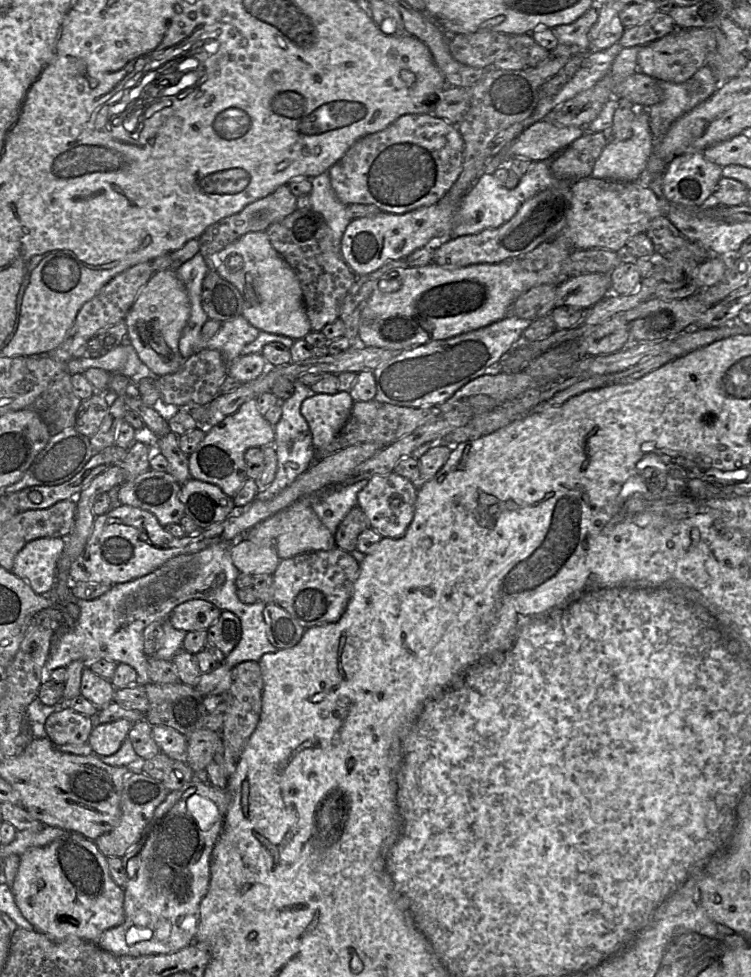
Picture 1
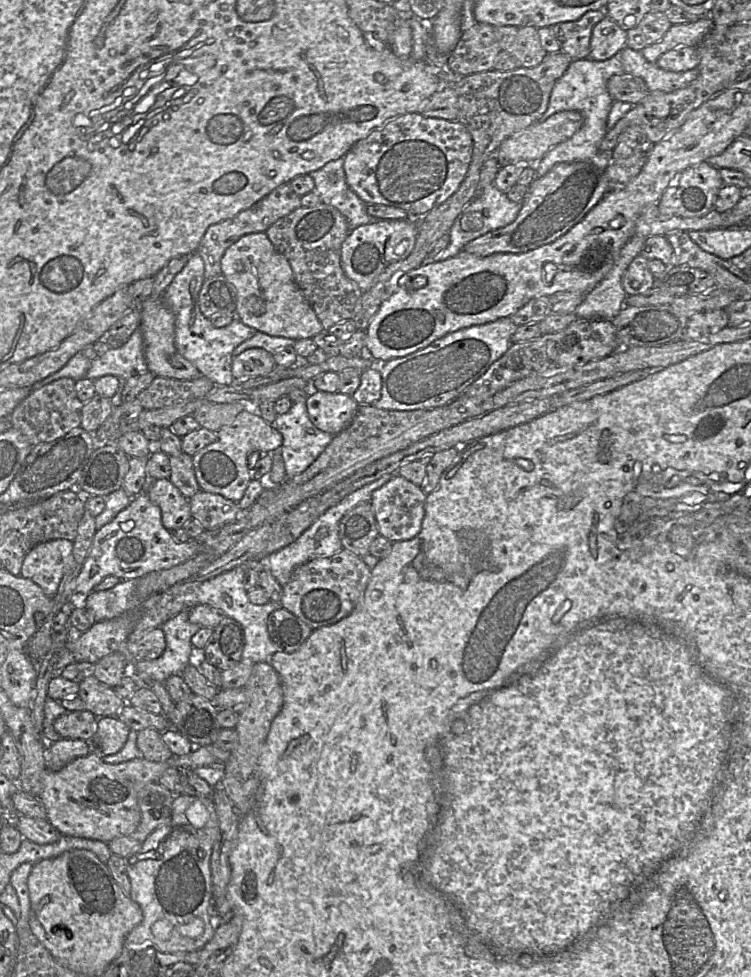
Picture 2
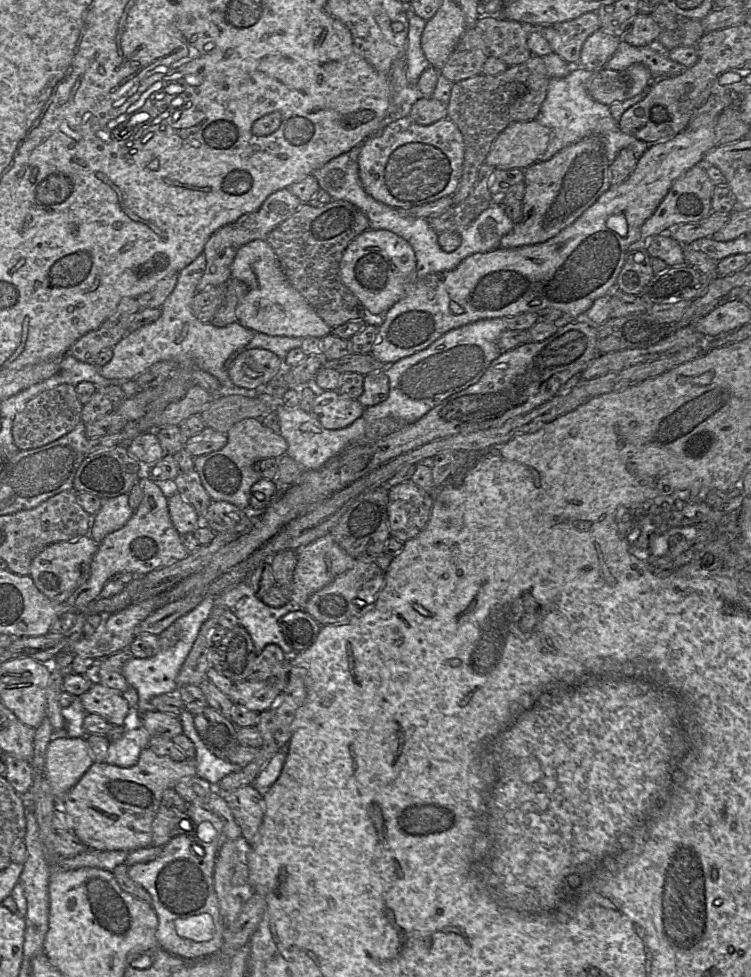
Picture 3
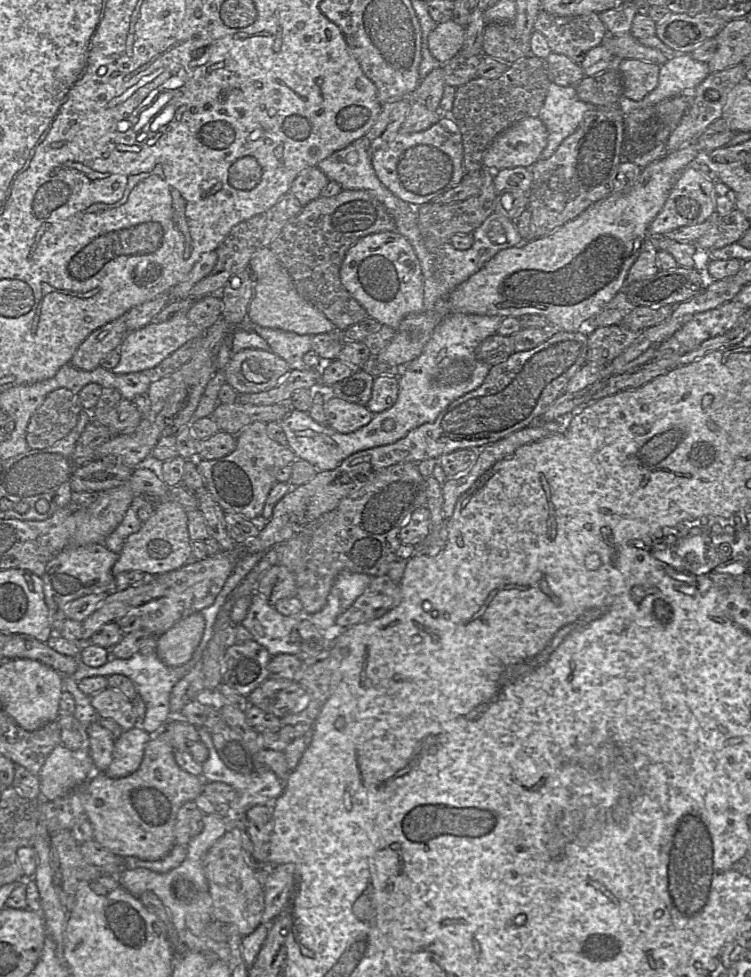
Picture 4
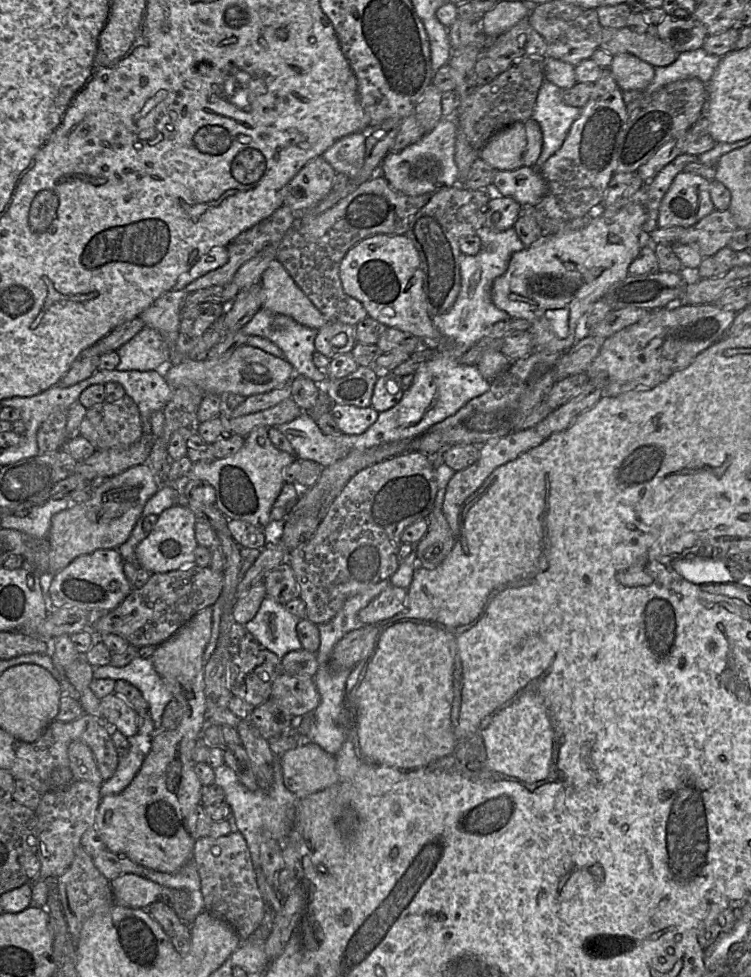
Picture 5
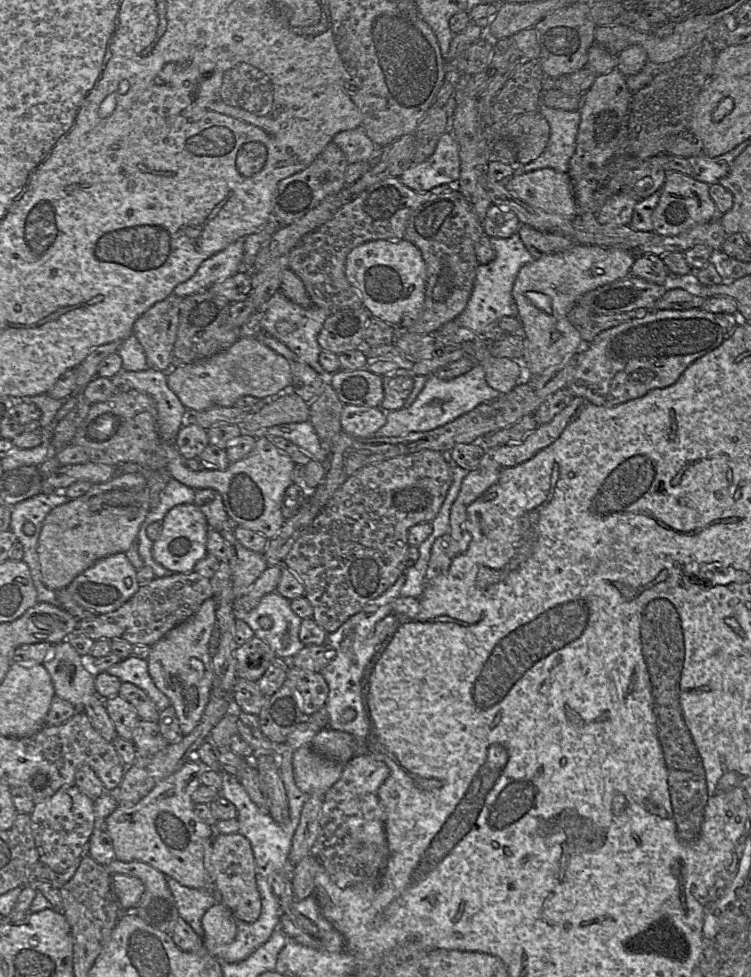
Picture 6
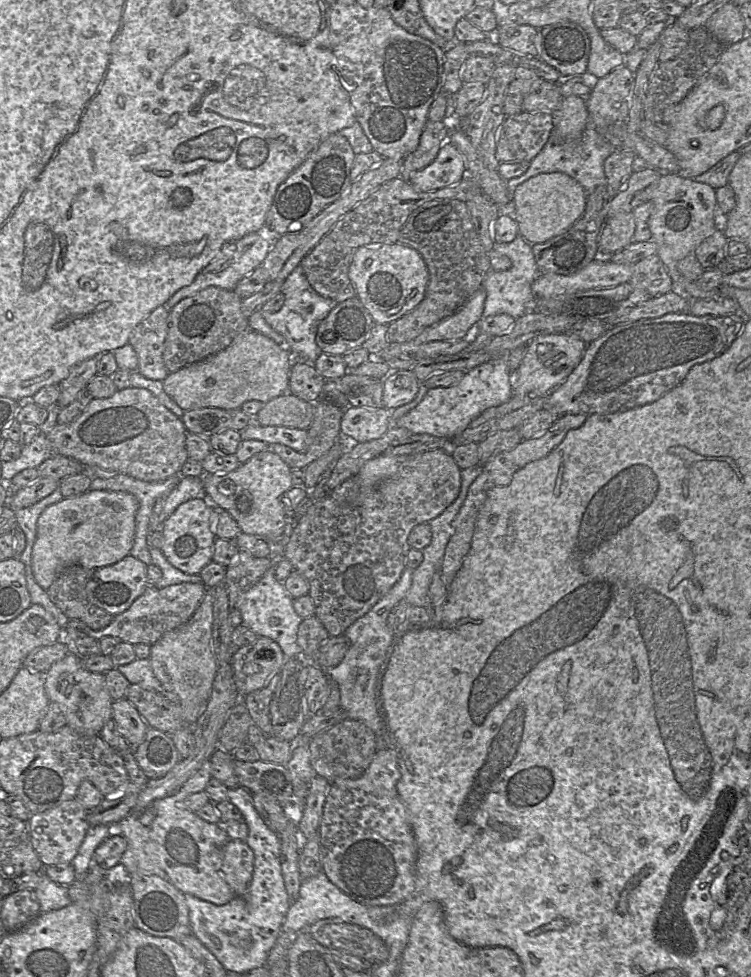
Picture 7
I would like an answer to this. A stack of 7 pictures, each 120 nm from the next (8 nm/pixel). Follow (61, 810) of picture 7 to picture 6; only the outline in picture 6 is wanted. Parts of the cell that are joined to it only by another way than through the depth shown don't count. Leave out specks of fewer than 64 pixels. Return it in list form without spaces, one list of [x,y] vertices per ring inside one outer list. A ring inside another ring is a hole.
[[[73,784],[35,804],[30,818],[39,861],[61,874],[83,857],[85,846],[95,829],[94,801]]]

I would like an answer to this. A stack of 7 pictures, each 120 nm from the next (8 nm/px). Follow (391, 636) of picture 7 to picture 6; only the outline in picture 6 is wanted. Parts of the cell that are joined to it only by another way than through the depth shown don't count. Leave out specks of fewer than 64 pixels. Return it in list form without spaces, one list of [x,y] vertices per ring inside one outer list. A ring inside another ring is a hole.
[[[403,573],[383,594],[367,603],[358,613],[344,622],[338,630],[329,633],[325,641],[336,651],[335,658],[321,671],[329,687],[328,698],[324,705],[329,714],[327,727],[352,734],[359,752],[365,749],[365,741],[369,731],[362,696],[362,681],[365,669],[378,647],[375,645],[375,625],[392,613],[392,604],[400,596],[400,590],[405,580],[406,577]]]

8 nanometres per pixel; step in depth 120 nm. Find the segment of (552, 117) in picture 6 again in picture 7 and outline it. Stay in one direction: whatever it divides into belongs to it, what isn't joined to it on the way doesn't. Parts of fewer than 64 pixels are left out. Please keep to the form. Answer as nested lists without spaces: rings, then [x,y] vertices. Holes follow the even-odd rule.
[[[588,124],[578,142],[565,143],[554,135],[554,130],[540,153],[530,161],[529,168],[521,176],[508,180],[507,188],[513,203],[516,187],[531,177],[541,173],[562,172],[574,178],[585,190],[593,191],[599,186],[606,186],[604,162],[615,150],[613,143]]]

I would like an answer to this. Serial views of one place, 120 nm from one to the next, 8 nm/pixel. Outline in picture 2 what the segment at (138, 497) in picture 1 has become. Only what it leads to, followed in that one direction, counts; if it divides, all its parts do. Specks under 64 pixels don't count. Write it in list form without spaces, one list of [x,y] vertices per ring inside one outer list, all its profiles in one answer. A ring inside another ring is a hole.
[[[170,479],[149,480],[143,485],[143,492],[158,505],[162,513],[162,522],[166,529],[181,528],[192,518],[189,499],[170,481]]]

